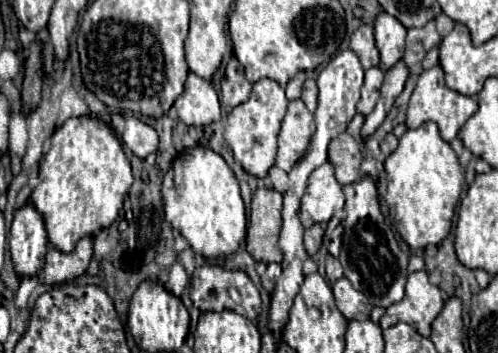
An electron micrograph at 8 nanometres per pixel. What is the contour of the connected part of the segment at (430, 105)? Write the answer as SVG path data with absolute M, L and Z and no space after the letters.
M439 65L431 67L431 69L425 69L419 79L417 79L417 85L415 85L415 91L409 99L409 109L407 109L407 121L405 125L409 129L415 129L419 127L421 123L425 121L435 121L439 125L439 131L441 131L441 137L445 141L451 141L457 137L459 129L465 125L465 121L477 111L477 101L467 97L467 95L459 95L457 91L451 91L447 85L445 85L445 79L443 79L443 69Z

